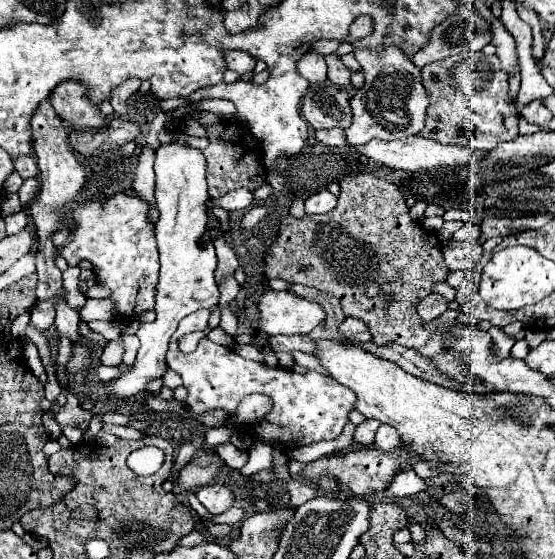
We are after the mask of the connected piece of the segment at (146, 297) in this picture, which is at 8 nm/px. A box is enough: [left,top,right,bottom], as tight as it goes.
[60,193,158,319]

